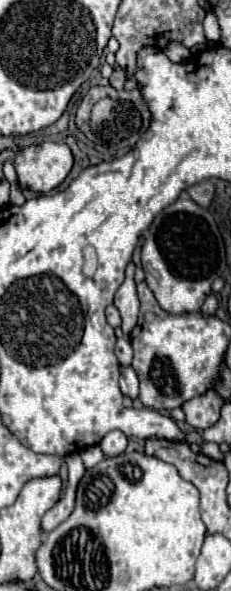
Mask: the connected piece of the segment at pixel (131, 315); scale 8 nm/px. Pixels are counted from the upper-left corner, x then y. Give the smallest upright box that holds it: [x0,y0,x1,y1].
[114,262,138,334]

